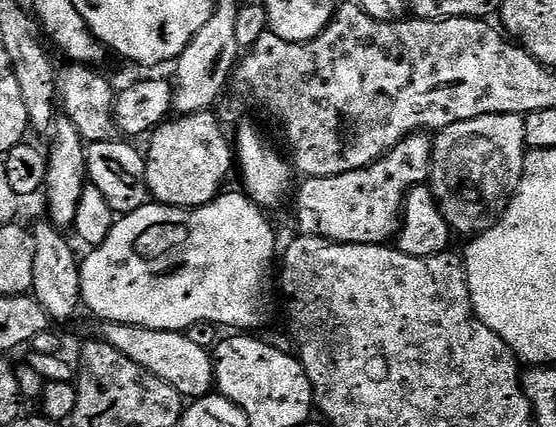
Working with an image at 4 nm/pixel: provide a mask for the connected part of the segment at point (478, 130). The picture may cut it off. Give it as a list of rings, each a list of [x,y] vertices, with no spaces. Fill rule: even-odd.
[[[487,114],[440,129],[432,137],[431,191],[441,206],[450,229],[464,238],[489,228],[517,193],[523,174],[525,121],[515,114]],[[470,180],[477,187],[477,200],[461,200],[460,188]]]

